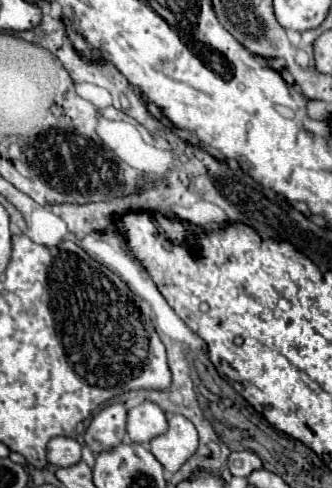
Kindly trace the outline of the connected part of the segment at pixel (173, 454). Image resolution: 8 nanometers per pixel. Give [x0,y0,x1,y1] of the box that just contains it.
[151,414,197,472]

